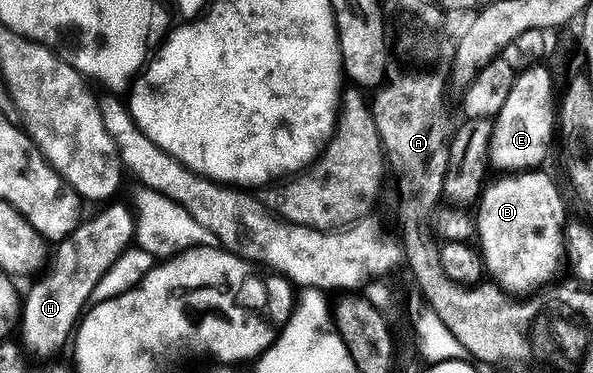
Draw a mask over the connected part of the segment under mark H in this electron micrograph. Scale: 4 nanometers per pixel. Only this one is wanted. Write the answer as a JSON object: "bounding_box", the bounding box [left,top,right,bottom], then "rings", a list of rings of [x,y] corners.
{"bounding_box":[19,202,137,355],"rings":[[[110,202],[98,215],[82,218],[76,229],[52,248],[42,279],[34,278],[29,292],[24,292],[19,307],[19,331],[26,352],[53,355],[65,342],[70,342],[75,328],[86,310],[91,289],[99,285],[99,277],[115,265],[123,252],[130,250],[137,233],[137,216],[128,202]]]}

